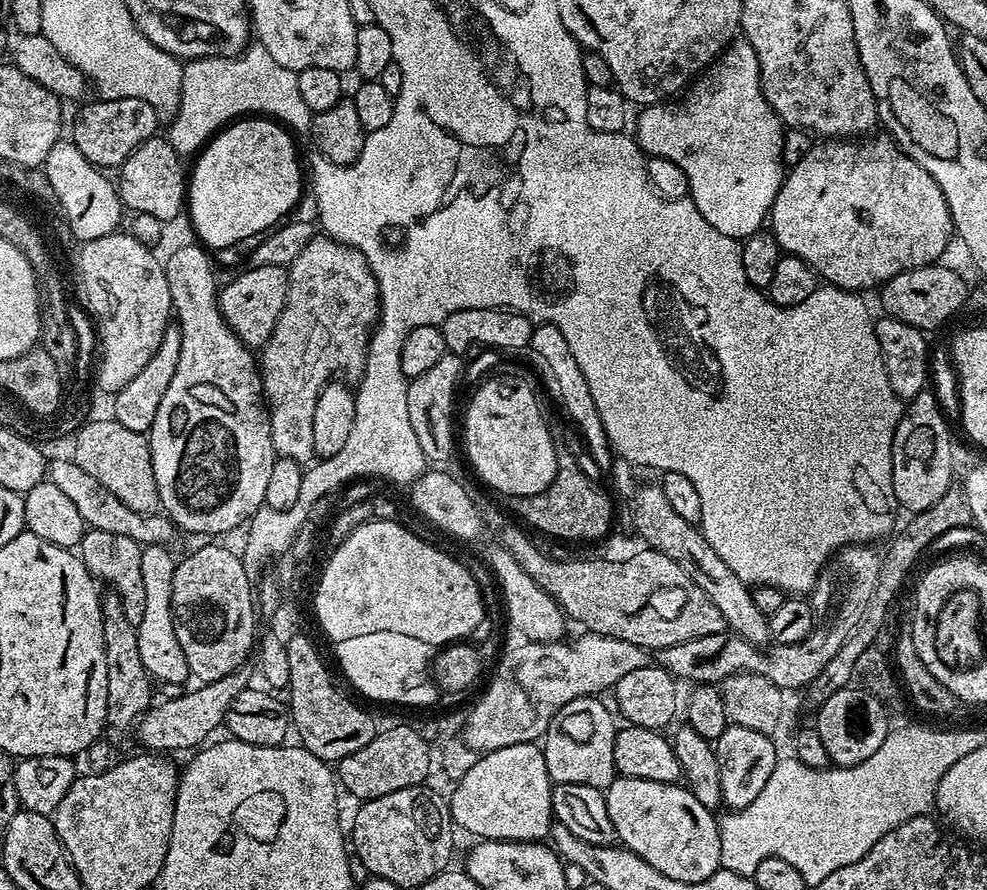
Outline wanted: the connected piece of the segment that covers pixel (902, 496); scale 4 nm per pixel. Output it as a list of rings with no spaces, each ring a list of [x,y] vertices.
[[[925,390],[918,393],[905,405],[898,426],[895,427],[891,452],[891,480],[897,505],[901,509],[906,508],[910,514],[925,512],[951,489],[954,454],[952,452],[952,436],[947,423],[949,424],[949,421],[938,407],[932,392]]]

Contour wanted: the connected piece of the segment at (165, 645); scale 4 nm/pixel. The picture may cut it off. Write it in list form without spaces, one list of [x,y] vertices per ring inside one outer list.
[[[145,544],[142,547],[142,583],[146,589],[146,607],[142,622],[136,624],[138,654],[142,658],[142,666],[146,666],[153,681],[184,686],[190,680],[190,673],[186,654],[182,654],[182,645],[178,643],[178,634],[174,634],[172,587],[178,560],[172,557],[170,549],[162,544]]]

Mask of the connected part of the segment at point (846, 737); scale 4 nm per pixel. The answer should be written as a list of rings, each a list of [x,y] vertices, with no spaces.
[[[849,686],[838,690],[838,694],[830,694],[815,716],[814,727],[818,738],[822,738],[826,746],[829,761],[842,768],[852,768],[866,762],[866,758],[870,758],[870,754],[882,746],[890,731],[889,709],[878,698],[874,698],[874,694],[859,686]]]

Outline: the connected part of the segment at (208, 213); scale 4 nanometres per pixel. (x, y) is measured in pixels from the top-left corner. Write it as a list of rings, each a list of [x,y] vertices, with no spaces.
[[[240,118],[221,128],[204,144],[186,184],[186,212],[201,245],[212,250],[231,246],[242,238],[275,229],[288,216],[287,212],[300,200],[300,168],[302,172],[302,160],[296,157],[292,138],[293,133],[274,119]]]

